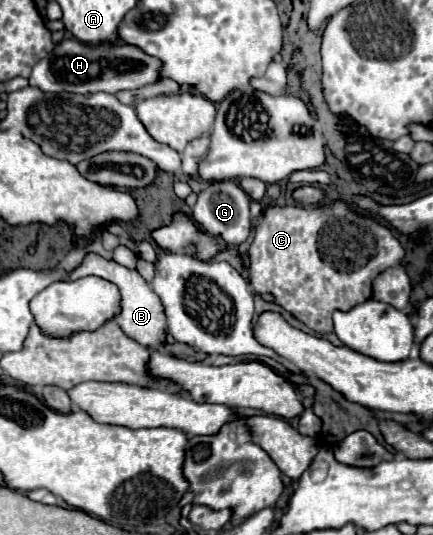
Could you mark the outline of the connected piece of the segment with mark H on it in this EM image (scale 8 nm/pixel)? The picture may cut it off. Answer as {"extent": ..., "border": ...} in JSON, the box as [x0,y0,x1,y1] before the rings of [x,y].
{"extent":[30,39,160,93],"border":[[[64,39],[52,53],[40,59],[30,75],[30,85],[44,85],[48,93],[116,93],[124,89],[138,89],[158,81],[160,61],[146,55],[134,45],[84,45],[76,39]]]}

